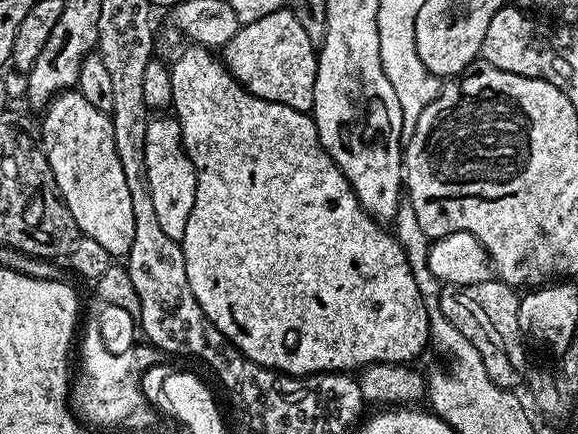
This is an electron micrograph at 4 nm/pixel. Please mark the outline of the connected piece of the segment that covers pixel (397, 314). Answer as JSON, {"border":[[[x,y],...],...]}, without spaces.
{"border":[[[184,47],[174,60],[175,65],[169,68],[173,78],[173,116],[183,130],[183,145],[193,162],[197,178],[193,214],[189,214],[189,226],[185,226],[185,238],[181,242],[185,254],[185,274],[189,274],[189,286],[201,310],[211,319],[213,326],[221,330],[224,341],[234,344],[253,362],[292,378],[333,372],[351,374],[370,364],[406,365],[414,362],[429,347],[431,332],[426,303],[415,271],[407,261],[407,251],[399,243],[397,235],[390,231],[387,233],[383,229],[386,227],[361,206],[351,183],[321,142],[315,117],[284,104],[257,98],[236,82],[227,65],[210,48]]]}

